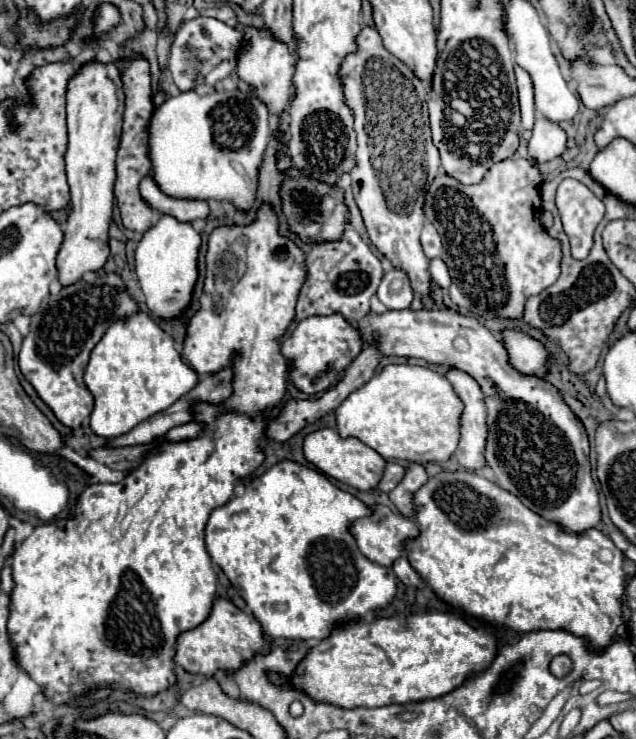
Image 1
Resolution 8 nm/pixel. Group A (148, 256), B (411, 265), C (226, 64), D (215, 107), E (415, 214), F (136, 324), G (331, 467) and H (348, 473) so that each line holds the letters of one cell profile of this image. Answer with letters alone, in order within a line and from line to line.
A
B E
C
D
F
G H

